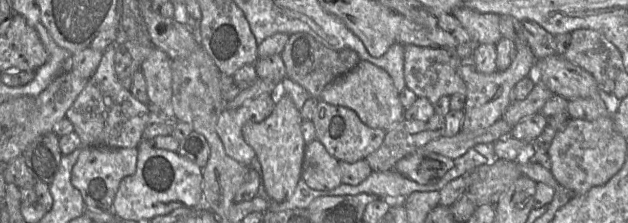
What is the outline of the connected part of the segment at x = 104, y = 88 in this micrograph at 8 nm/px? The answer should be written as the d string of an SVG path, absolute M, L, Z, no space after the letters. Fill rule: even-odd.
M117 45L106 48L96 72L66 112L81 139L81 147L137 148L143 139L150 104L141 103L119 82L114 66Z

